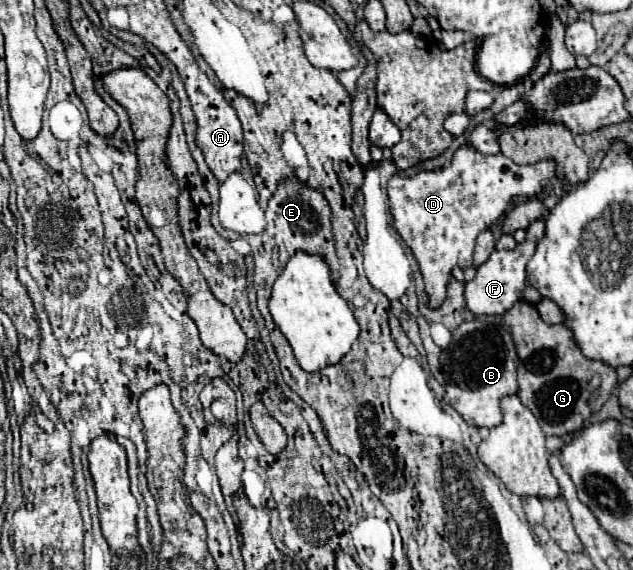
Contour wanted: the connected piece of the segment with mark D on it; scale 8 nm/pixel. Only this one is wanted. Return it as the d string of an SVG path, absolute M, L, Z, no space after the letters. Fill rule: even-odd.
M460 147L454 153L450 167L440 171L422 171L416 177L400 177L394 175L388 181L388 197L394 215L394 229L412 249L420 271L424 275L426 293L430 295L430 307L438 307L446 299L446 285L452 279L452 267L470 267L472 253L476 245L478 233L490 229L510 207L512 197L536 197L546 187L546 183L556 175L554 161L540 161L534 165L516 165L512 159L498 155L482 155L476 149Z

